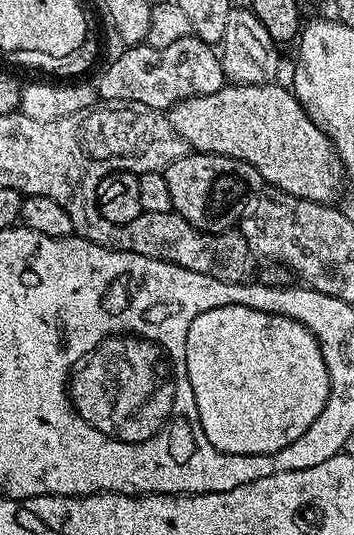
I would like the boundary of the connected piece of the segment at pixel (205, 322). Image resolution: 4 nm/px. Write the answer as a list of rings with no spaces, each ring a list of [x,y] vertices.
[[[246,306],[211,308],[207,312],[203,312],[203,316],[195,316],[195,320],[191,320],[191,328],[187,328],[187,376],[193,389],[197,415],[203,424],[203,432],[207,436],[207,440],[211,440],[213,447],[224,454],[274,454],[279,452],[279,448],[287,448],[287,444],[299,440],[299,436],[303,436],[303,432],[307,432],[307,428],[311,428],[311,424],[315,424],[319,412],[323,412],[329,399],[327,364],[323,364],[323,352],[319,348],[315,336],[311,336],[311,332],[307,328],[303,328],[303,324],[299,324],[287,316],[259,312],[255,308]]]

